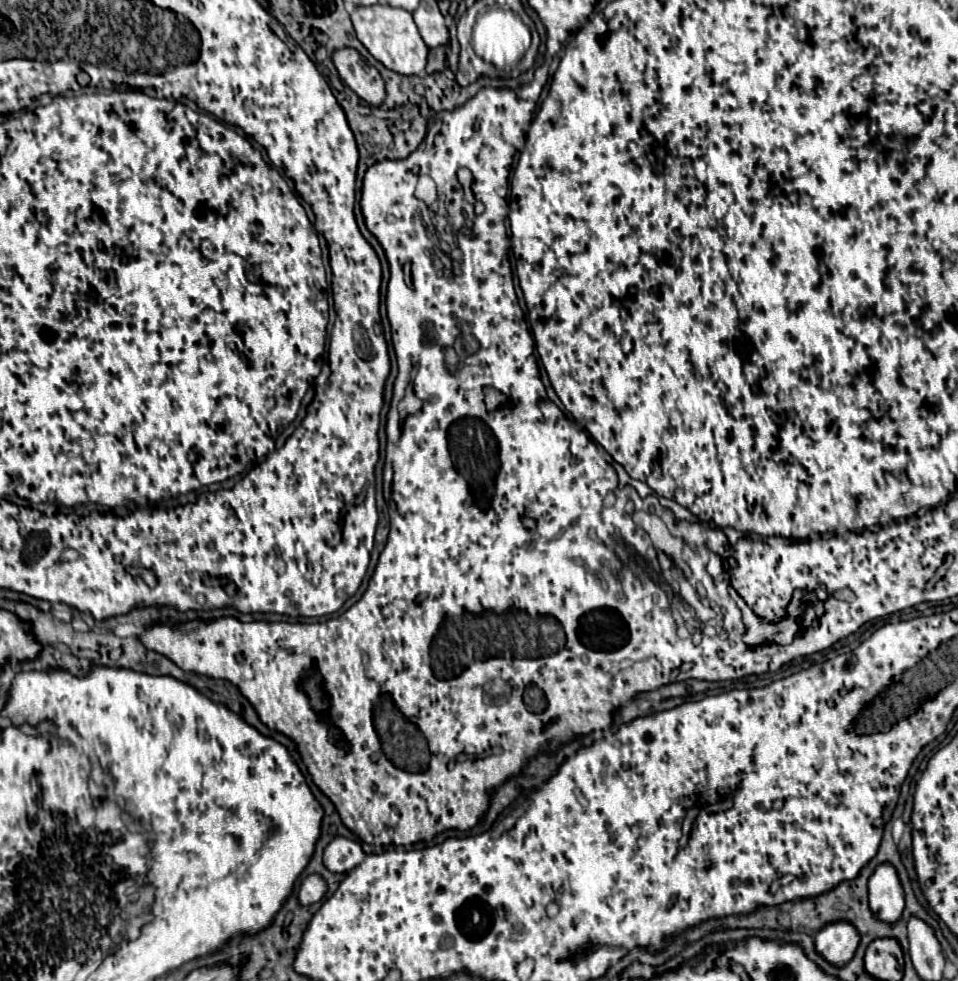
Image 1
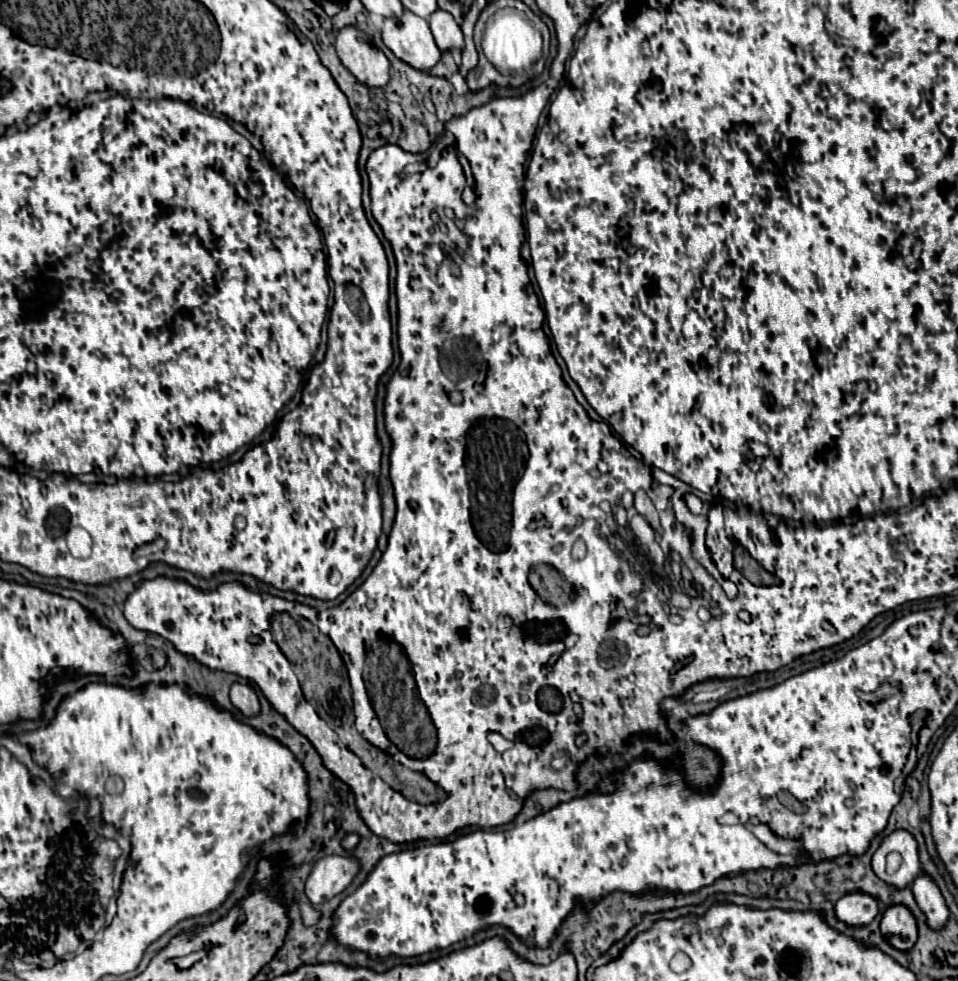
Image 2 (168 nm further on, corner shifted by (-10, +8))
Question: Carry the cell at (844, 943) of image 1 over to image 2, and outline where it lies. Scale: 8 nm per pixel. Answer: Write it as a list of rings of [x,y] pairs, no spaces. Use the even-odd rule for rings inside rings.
[[[845,895],[835,903],[835,917],[851,927],[869,925],[879,913],[879,903],[871,895]]]

